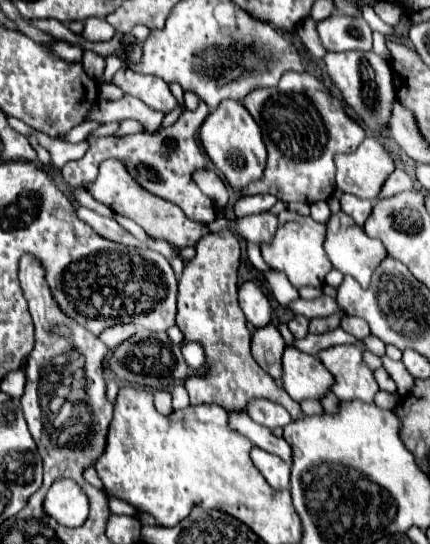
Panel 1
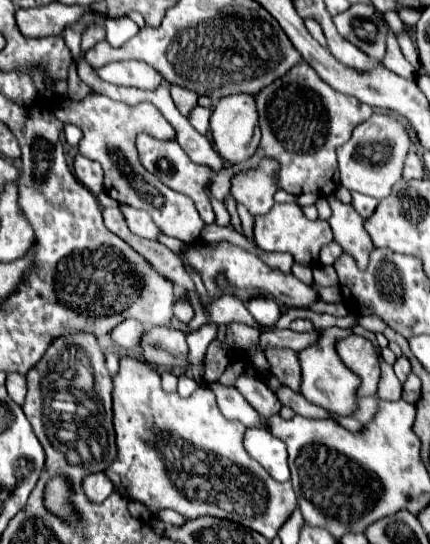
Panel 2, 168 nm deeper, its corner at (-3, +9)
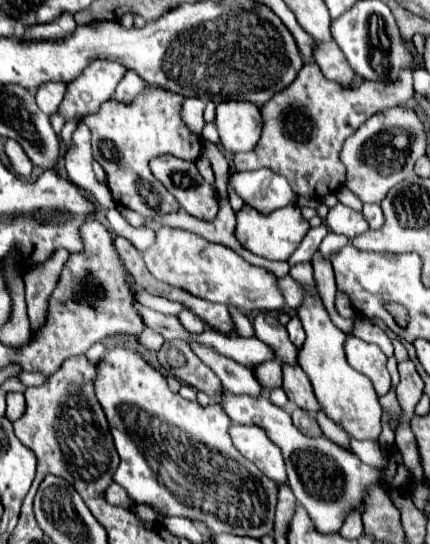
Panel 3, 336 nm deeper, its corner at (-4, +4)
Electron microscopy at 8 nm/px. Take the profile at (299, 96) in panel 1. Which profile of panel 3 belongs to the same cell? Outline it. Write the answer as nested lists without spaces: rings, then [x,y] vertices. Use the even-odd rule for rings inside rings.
[[[314,62],[304,64],[298,78],[260,108],[264,118],[260,142],[252,152],[234,154],[236,170],[272,168],[288,178],[288,184],[298,196],[322,200],[326,194],[336,192],[346,178],[344,164],[338,156],[344,140],[354,134],[372,114],[410,102],[414,92],[412,70],[404,68],[394,82],[364,80],[362,86],[350,90],[338,88],[340,86],[330,82]]]

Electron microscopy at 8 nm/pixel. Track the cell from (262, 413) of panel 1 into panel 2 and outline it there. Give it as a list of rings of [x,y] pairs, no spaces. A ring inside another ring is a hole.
[[[241,375],[237,377],[233,387],[237,387],[237,391],[245,397],[245,401],[249,401],[249,405],[253,405],[263,417],[271,417],[273,413],[279,413],[281,409],[279,399],[269,391],[269,387],[259,377]]]

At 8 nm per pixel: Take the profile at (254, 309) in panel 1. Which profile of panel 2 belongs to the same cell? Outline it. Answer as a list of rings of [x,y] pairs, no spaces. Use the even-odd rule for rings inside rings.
[[[255,297],[251,301],[245,303],[245,307],[249,309],[249,313],[255,317],[255,321],[263,327],[275,327],[277,319],[281,317],[279,307],[275,305],[273,299],[265,299],[265,297]]]

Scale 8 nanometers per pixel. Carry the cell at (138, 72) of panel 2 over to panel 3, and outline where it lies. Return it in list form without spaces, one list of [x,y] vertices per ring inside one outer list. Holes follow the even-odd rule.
[[[94,60],[78,78],[68,82],[68,90],[58,112],[64,114],[66,120],[96,112],[102,102],[112,98],[124,74],[126,68],[118,62]]]

